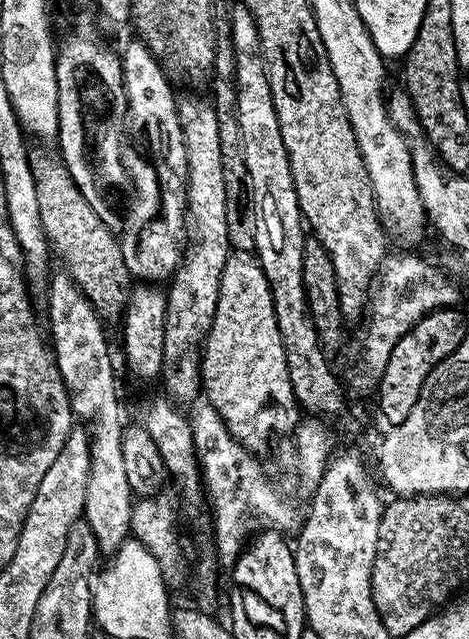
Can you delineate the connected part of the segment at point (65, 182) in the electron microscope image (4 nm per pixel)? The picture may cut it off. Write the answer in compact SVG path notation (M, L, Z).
M50 145L36 146L29 150L28 160L36 184L44 236L48 238L55 254L57 251L64 258L63 266L92 303L93 309L104 317L119 316L128 306L128 297L134 286L123 261L120 240L114 234L113 228L107 227L102 217L94 213L86 197L74 185L59 152Z

